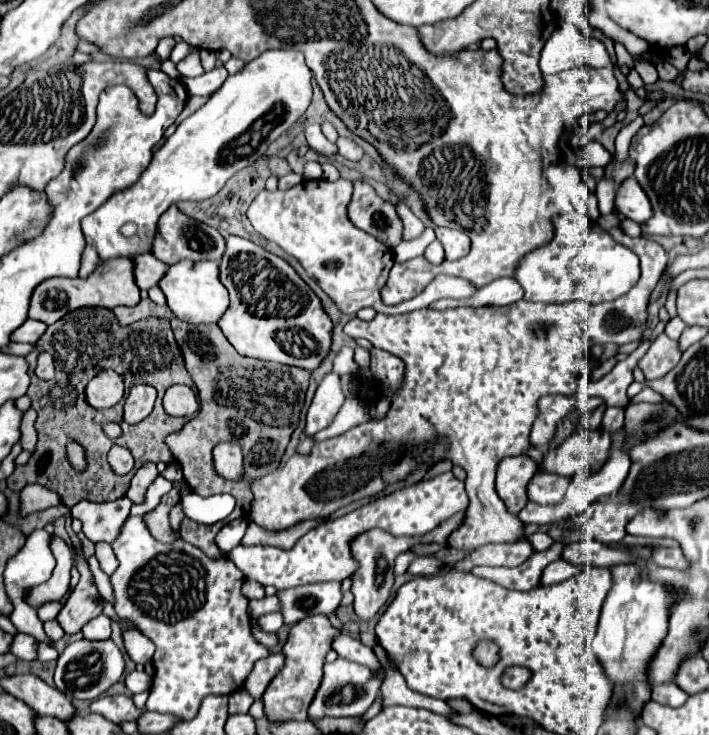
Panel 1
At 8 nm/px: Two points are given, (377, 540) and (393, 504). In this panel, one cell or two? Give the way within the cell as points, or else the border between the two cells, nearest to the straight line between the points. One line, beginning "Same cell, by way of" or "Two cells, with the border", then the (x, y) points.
Two cells, with the border (354, 572), (357, 569), (357, 561), (354, 561), (353, 554), (350, 553), (350, 543), (360, 533), (378, 528), (398, 537), (423, 536)

